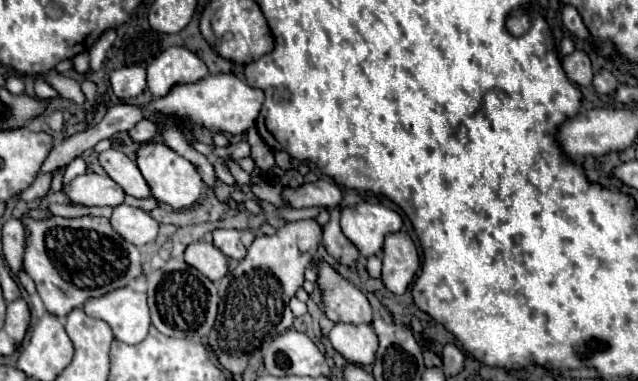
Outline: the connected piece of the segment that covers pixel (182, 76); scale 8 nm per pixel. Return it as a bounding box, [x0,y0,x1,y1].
[148,46,208,96]

